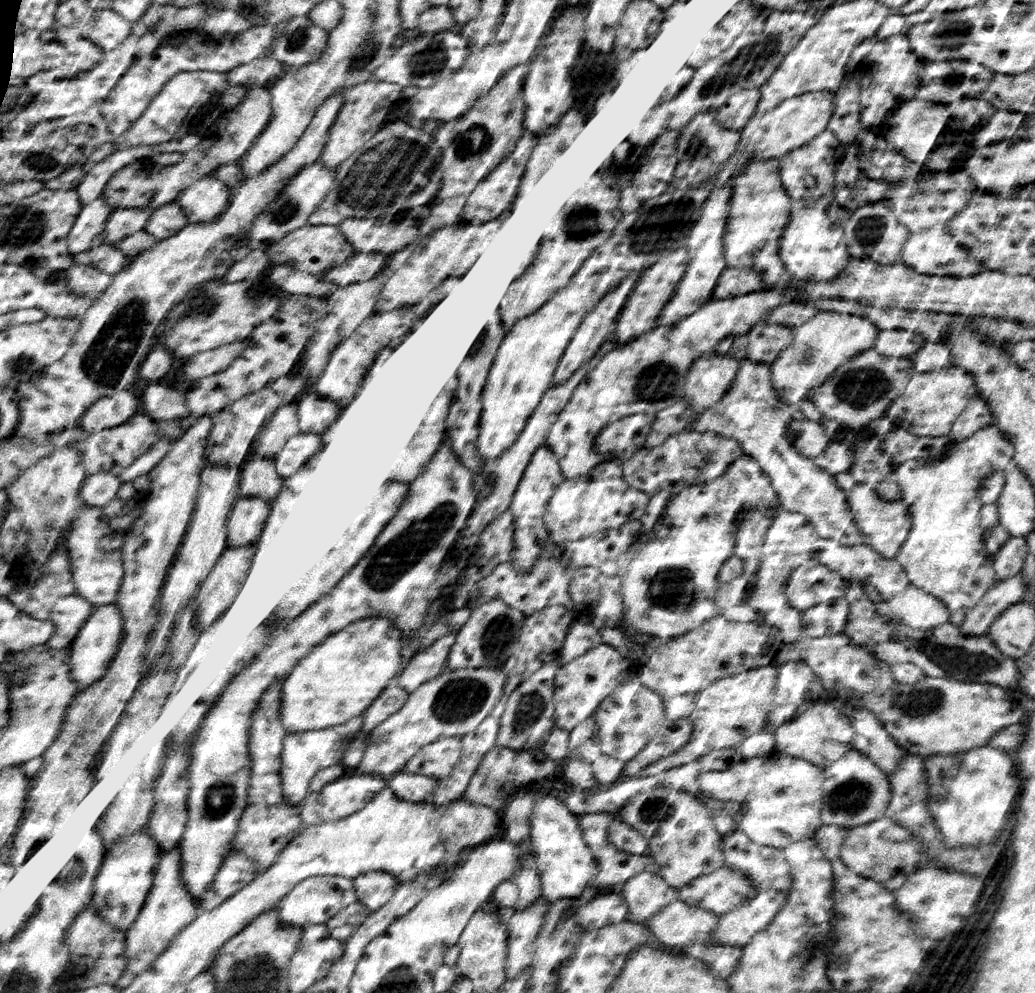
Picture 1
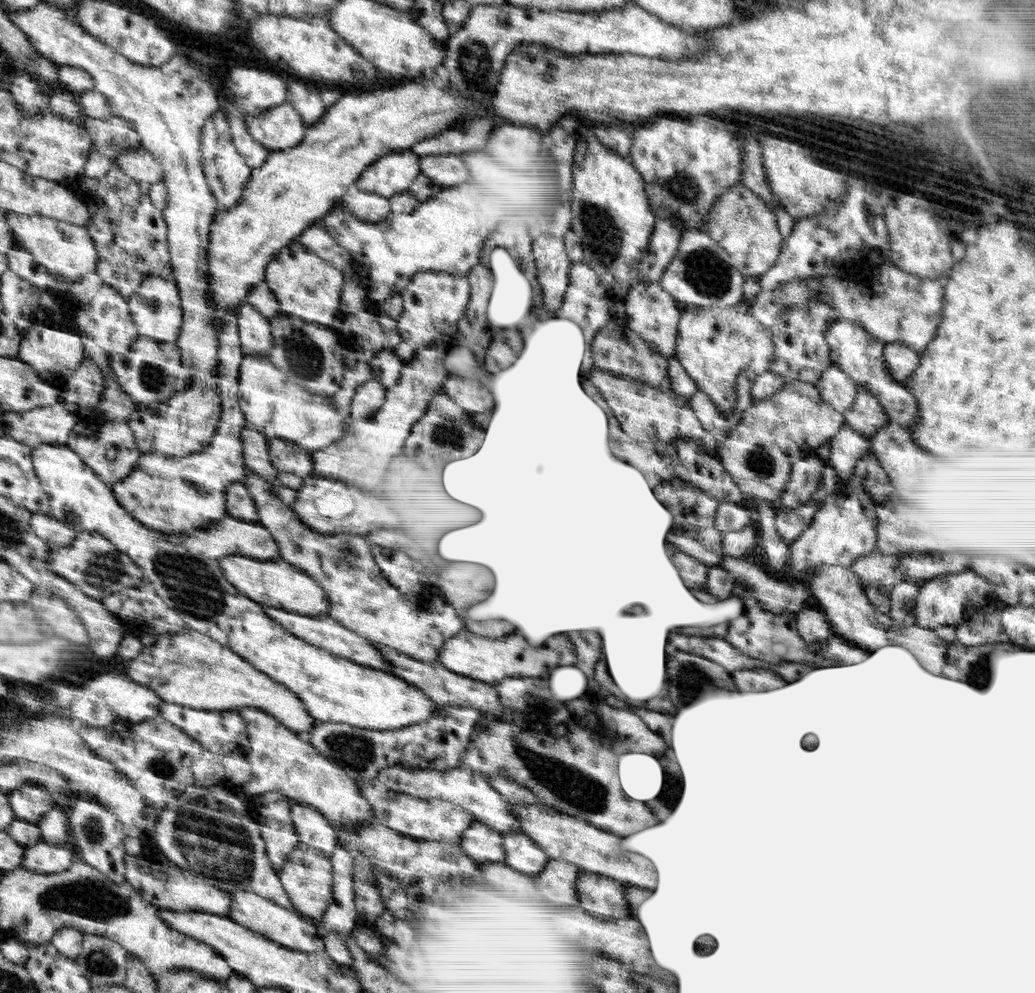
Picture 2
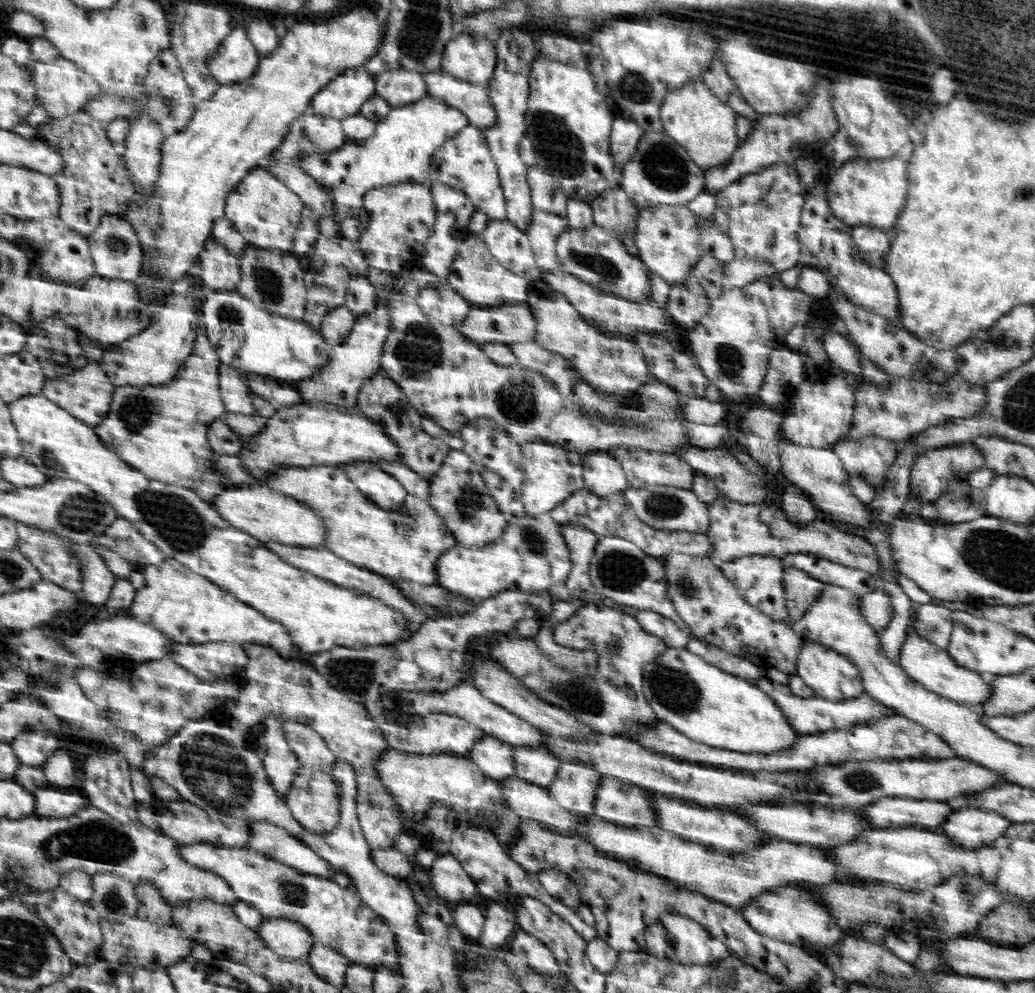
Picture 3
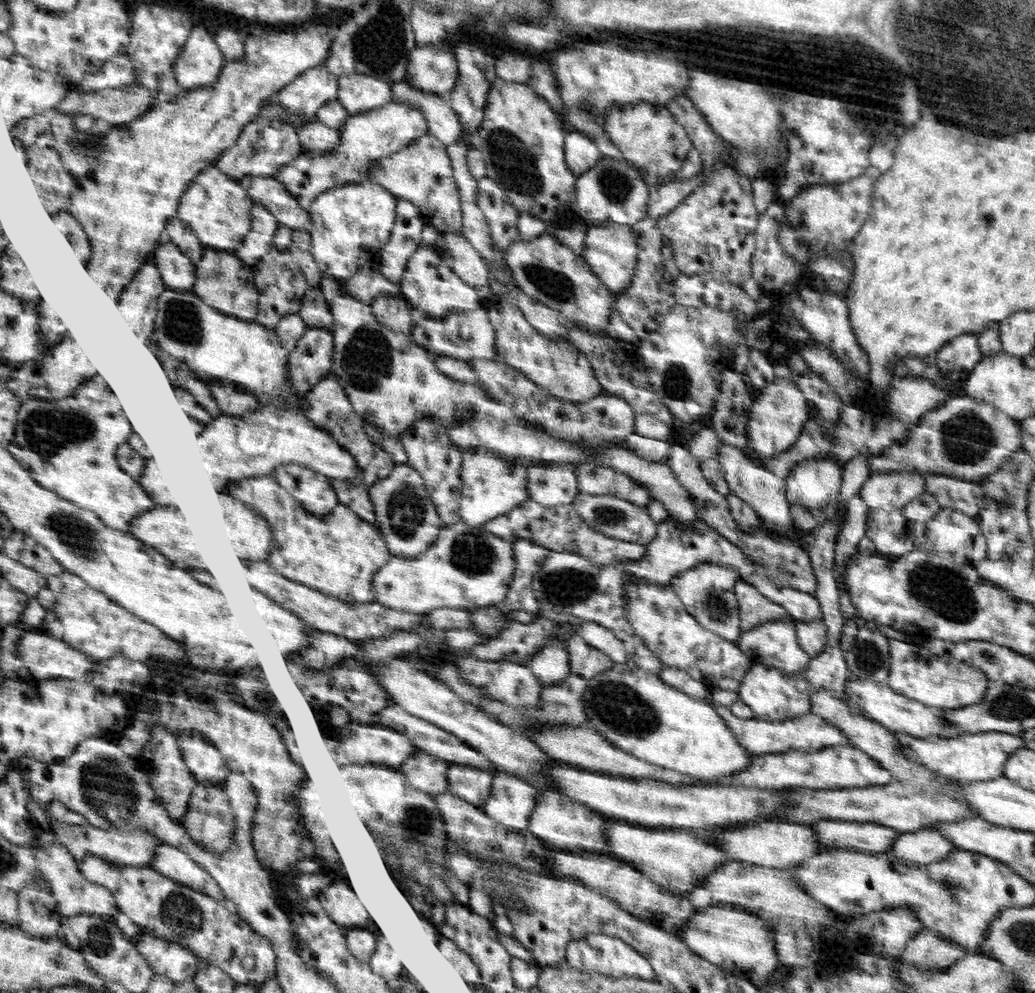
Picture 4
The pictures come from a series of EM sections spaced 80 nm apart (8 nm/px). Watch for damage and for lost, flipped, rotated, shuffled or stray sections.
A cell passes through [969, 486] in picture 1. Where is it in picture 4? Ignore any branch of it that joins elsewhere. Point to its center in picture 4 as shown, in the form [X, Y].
[369, 136]

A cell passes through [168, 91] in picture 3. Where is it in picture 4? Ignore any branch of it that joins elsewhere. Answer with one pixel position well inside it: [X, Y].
[119, 73]

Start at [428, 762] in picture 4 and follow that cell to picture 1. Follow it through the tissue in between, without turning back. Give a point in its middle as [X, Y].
[314, 414]

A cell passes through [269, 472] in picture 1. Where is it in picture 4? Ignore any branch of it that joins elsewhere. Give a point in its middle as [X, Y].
[513, 802]

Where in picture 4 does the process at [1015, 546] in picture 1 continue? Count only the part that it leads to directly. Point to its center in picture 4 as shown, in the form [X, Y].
[357, 93]

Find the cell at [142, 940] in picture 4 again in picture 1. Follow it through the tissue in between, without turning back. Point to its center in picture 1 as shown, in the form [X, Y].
[203, 201]

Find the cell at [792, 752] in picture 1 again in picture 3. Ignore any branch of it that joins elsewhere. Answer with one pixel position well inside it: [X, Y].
[613, 210]

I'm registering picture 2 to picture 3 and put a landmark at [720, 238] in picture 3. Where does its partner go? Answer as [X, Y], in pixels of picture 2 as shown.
[757, 345]

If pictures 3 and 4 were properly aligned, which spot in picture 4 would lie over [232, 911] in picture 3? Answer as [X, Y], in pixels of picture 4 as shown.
[118, 932]

